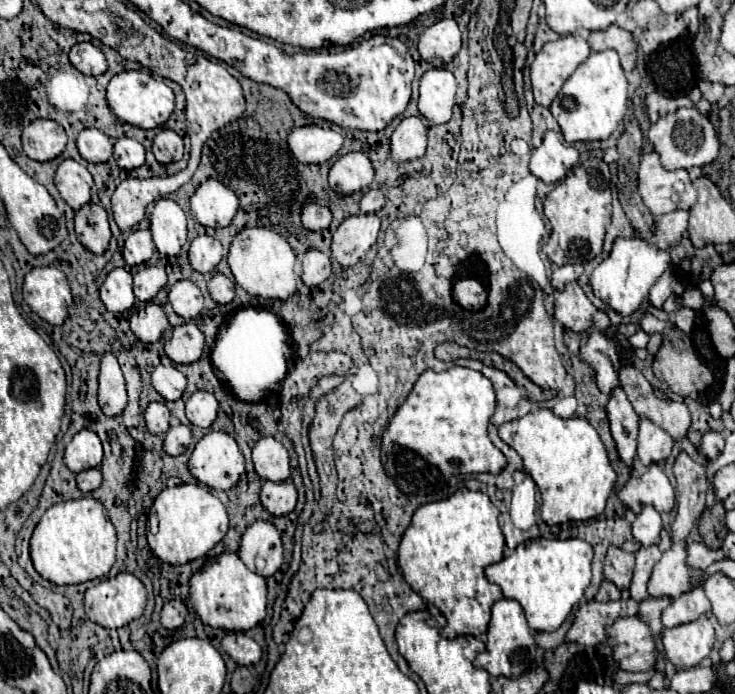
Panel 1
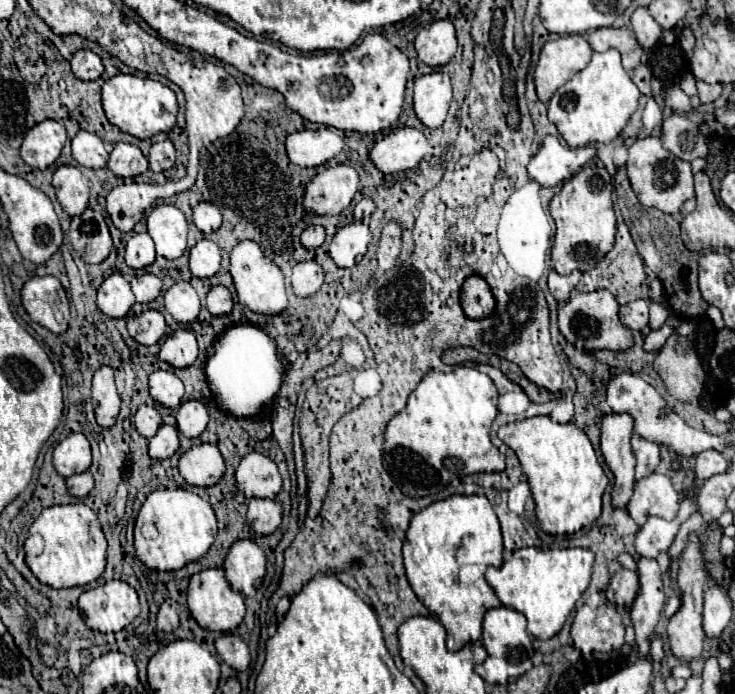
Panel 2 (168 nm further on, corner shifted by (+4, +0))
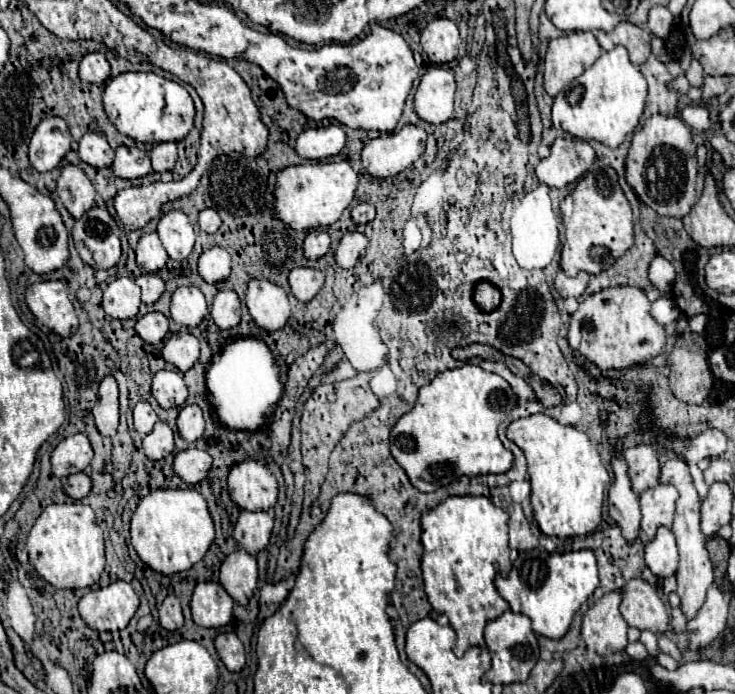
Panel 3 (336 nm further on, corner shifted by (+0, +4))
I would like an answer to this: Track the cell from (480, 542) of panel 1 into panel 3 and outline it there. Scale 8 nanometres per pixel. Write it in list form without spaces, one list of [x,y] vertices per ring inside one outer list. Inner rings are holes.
[[[449,496],[421,516],[421,574],[425,594],[433,610],[445,614],[457,632],[457,656],[463,656],[471,646],[483,644],[485,624],[509,608],[493,584],[497,568],[503,576],[512,568],[507,522],[507,512],[497,508],[487,496]]]

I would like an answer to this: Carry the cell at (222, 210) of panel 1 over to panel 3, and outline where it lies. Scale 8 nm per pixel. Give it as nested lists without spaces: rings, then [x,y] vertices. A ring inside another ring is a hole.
[[[205,208],[205,210],[199,212],[199,228],[203,232],[213,234],[213,232],[219,230],[219,226],[221,226],[221,218],[213,208]]]

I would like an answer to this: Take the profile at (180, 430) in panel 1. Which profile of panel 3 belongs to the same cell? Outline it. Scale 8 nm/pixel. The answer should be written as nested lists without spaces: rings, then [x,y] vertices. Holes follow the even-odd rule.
[[[157,422],[153,432],[143,438],[143,452],[151,460],[161,460],[169,456],[175,448],[173,442],[173,430],[165,422]]]

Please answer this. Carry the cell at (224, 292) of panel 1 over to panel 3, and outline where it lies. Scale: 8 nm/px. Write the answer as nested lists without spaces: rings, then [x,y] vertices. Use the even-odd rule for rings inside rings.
[[[221,290],[211,304],[211,316],[221,330],[237,326],[241,320],[239,296],[233,290]]]

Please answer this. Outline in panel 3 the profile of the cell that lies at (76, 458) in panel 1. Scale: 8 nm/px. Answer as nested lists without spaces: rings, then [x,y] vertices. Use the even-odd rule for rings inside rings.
[[[73,434],[57,444],[51,454],[51,468],[57,478],[83,472],[93,460],[93,448],[85,434]]]

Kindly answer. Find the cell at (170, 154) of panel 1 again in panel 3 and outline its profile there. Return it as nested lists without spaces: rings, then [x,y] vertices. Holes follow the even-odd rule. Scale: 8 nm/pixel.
[[[161,142],[155,144],[151,150],[151,164],[155,172],[167,172],[177,162],[177,146],[175,142]]]

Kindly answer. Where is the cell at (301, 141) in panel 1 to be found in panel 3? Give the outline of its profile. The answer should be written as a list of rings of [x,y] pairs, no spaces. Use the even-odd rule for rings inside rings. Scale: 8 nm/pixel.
[[[339,124],[327,128],[307,128],[299,134],[295,142],[295,152],[307,160],[323,160],[335,156],[345,146],[345,132]]]

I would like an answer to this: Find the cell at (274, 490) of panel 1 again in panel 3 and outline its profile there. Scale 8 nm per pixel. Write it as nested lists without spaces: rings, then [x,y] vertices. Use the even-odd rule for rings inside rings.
[[[241,510],[233,536],[239,548],[245,548],[249,554],[257,554],[269,544],[273,524],[275,524],[275,518],[269,510],[259,510],[259,512]]]

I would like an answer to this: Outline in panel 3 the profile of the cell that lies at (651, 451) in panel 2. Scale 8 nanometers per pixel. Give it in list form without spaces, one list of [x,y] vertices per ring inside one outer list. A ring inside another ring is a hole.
[[[635,444],[623,448],[623,458],[629,464],[629,478],[633,482],[633,490],[641,494],[645,488],[653,488],[659,484],[659,456],[657,450],[649,444]]]

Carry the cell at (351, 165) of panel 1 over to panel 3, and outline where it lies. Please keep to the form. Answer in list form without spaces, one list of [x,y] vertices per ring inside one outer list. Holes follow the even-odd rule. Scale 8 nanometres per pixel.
[[[345,160],[289,166],[277,174],[277,218],[289,224],[293,230],[313,230],[317,226],[329,226],[337,222],[343,210],[353,202],[355,190],[357,172]]]

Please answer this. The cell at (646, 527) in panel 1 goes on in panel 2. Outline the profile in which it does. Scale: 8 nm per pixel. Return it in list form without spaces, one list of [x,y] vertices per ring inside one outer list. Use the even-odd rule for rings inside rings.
[[[688,490],[684,501],[680,503],[675,520],[663,520],[663,518],[649,518],[645,526],[637,532],[635,550],[639,556],[645,558],[657,558],[659,552],[667,552],[669,546],[675,540],[680,526],[687,521],[694,512],[694,504],[689,502],[692,499],[693,490]]]

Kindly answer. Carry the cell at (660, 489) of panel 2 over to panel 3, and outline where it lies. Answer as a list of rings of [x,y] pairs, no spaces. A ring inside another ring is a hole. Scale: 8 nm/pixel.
[[[659,482],[655,488],[645,490],[639,496],[639,506],[643,514],[641,530],[647,534],[647,538],[653,538],[659,526],[671,526],[677,496],[677,490],[671,484],[663,482]]]

